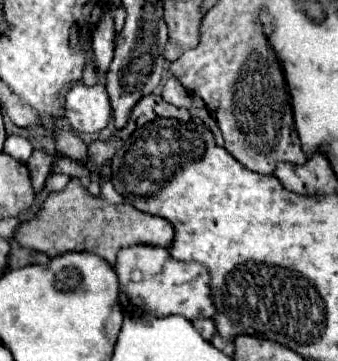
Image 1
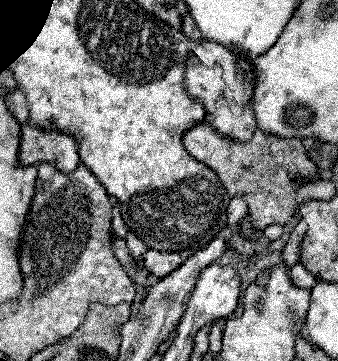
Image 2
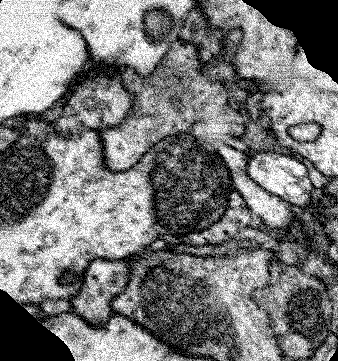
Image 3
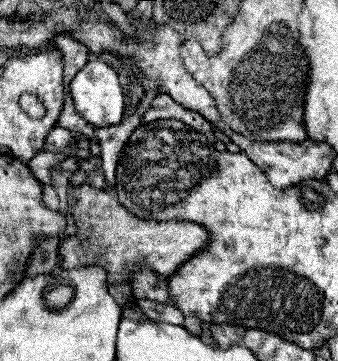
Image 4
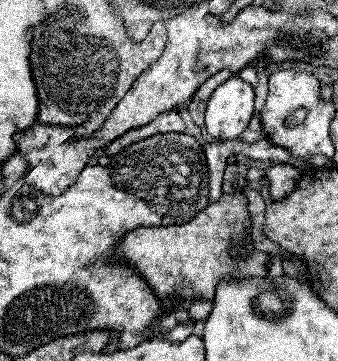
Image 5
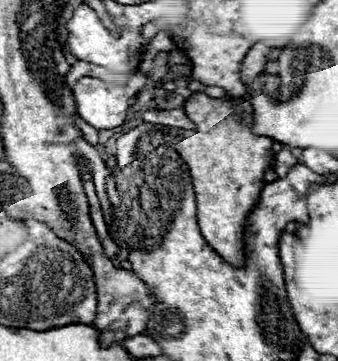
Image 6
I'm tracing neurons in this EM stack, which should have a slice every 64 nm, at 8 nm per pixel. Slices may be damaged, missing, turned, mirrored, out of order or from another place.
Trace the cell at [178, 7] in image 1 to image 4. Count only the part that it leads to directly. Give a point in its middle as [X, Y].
[197, 4]

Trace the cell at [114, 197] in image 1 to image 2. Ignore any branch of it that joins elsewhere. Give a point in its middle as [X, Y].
[237, 208]

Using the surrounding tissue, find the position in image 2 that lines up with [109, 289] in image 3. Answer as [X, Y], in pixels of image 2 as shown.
[53, 163]

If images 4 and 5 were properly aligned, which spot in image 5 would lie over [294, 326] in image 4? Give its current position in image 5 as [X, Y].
[27, 340]

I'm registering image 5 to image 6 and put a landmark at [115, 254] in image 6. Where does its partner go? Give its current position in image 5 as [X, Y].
[96, 152]

